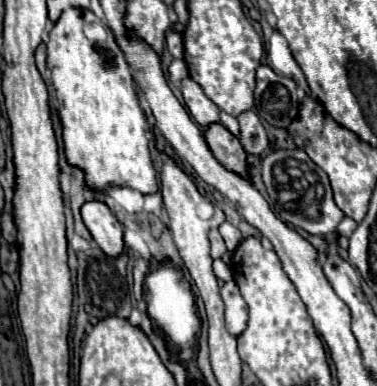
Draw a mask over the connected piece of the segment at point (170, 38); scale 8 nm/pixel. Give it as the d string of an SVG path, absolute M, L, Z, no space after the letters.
M177 31L167 33L165 45L167 45L167 51L169 51L173 57L183 57L183 35L181 35L181 33L177 33Z

